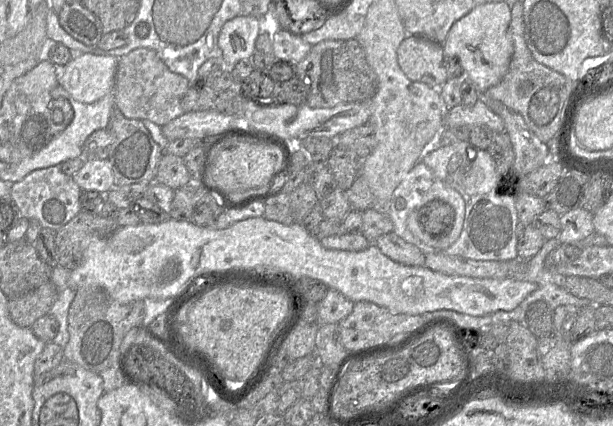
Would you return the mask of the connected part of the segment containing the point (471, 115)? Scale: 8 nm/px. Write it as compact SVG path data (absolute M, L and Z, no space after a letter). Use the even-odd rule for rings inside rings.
M478 100L473 106L457 105L445 110L443 127L485 125L494 132L504 132L502 118L494 113L483 100Z

